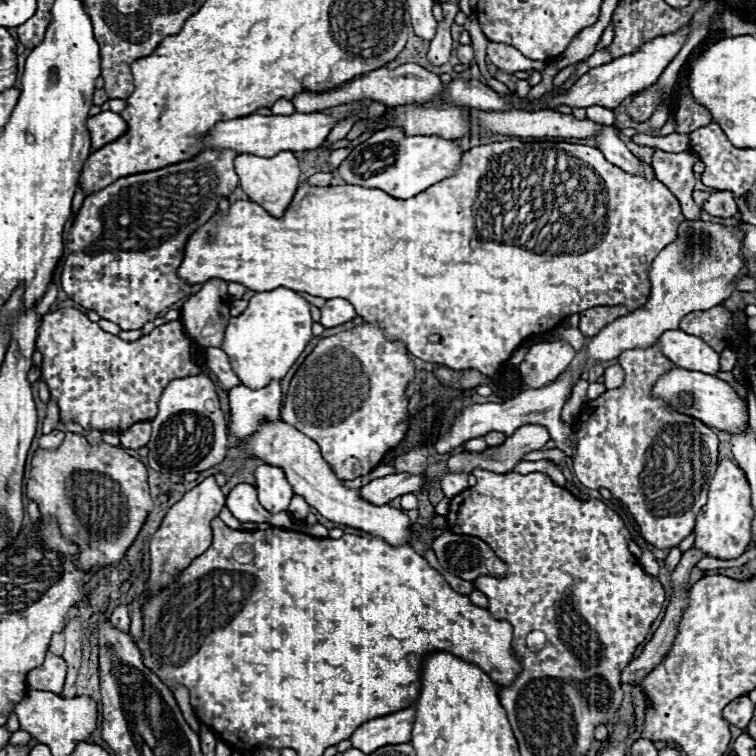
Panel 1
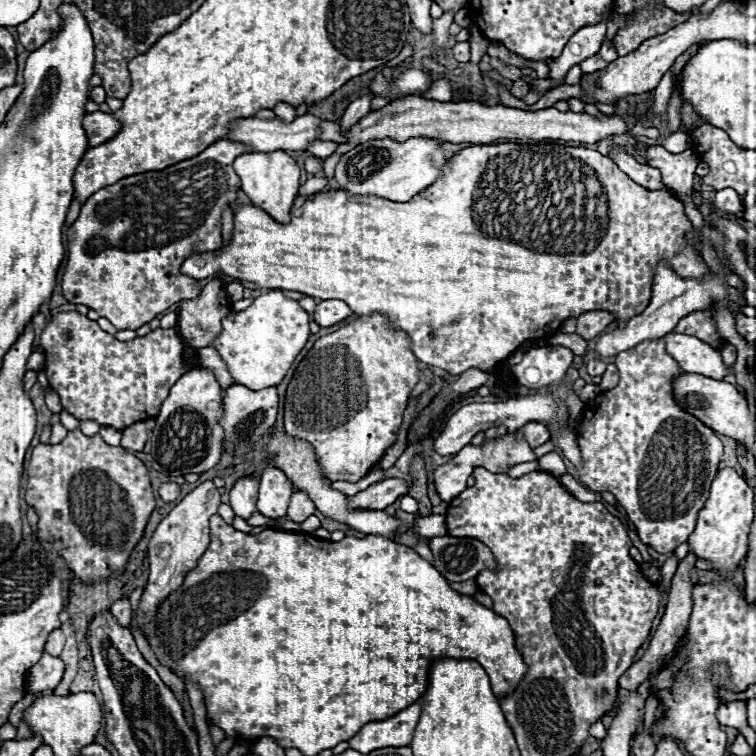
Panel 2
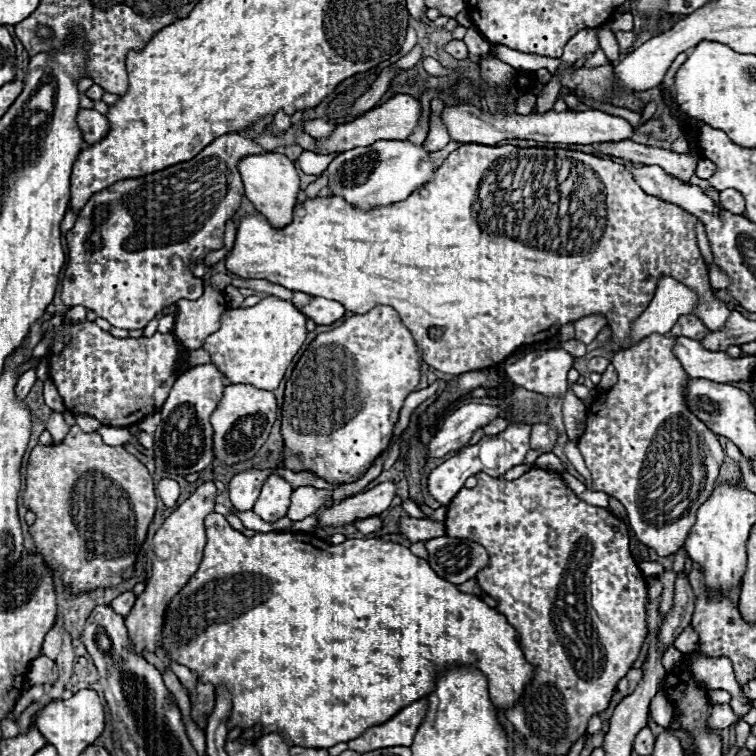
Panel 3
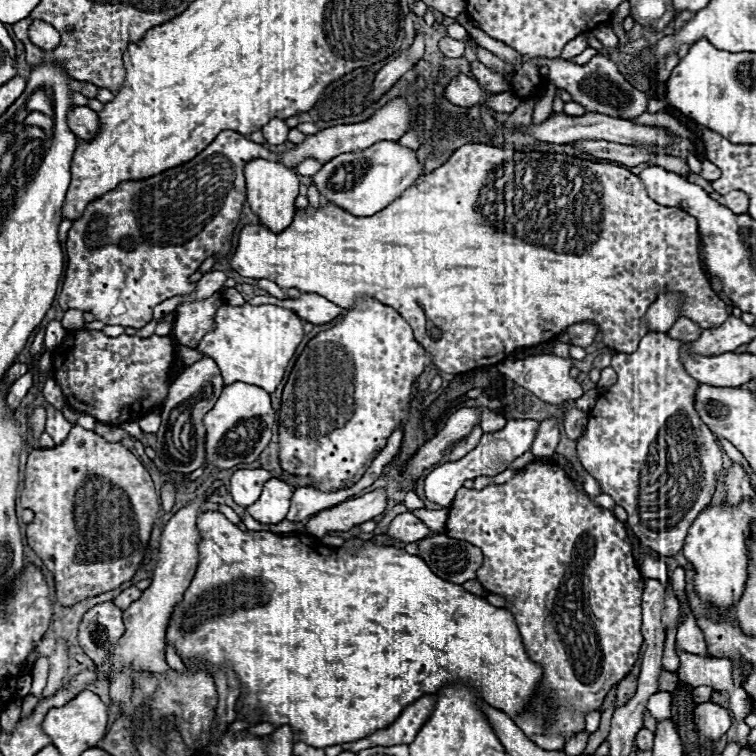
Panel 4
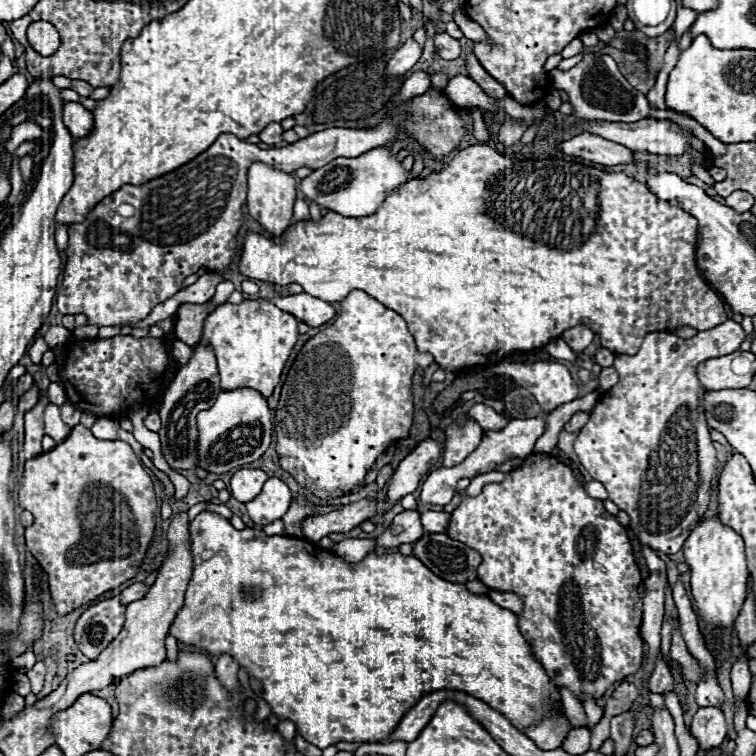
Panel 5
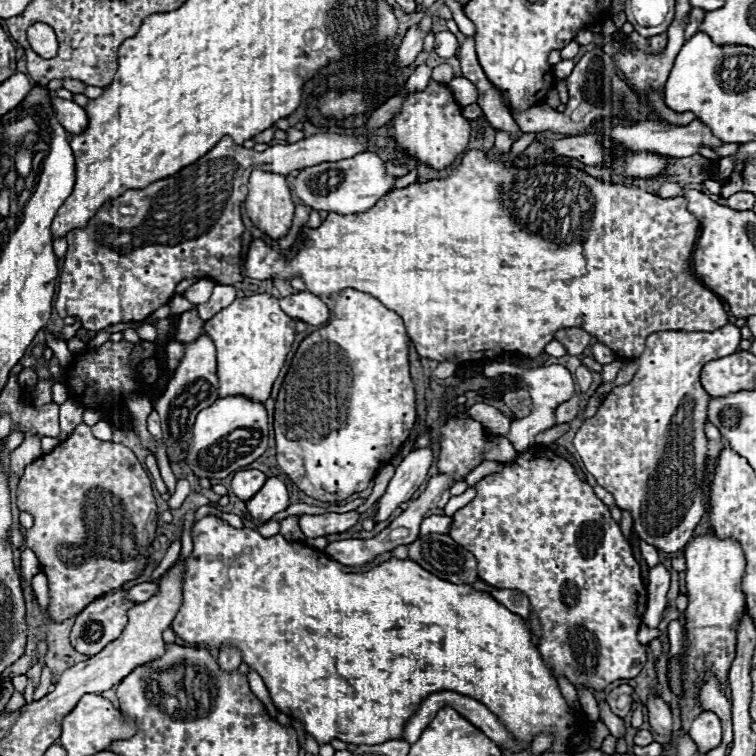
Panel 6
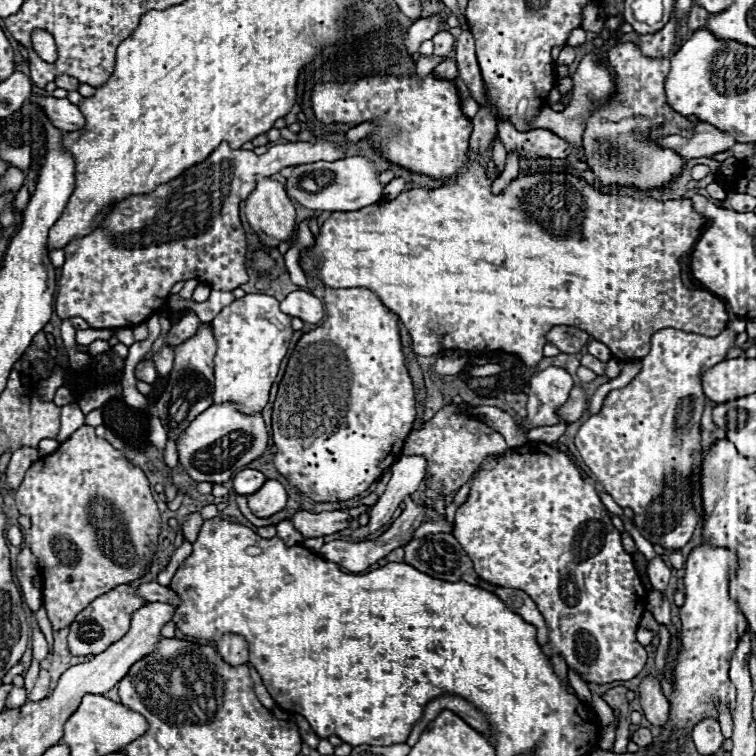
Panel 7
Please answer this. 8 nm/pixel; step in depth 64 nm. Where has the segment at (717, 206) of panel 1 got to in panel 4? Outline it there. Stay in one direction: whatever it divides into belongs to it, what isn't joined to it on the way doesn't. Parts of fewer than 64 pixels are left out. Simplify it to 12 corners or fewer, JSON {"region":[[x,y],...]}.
{"region":[[740,190],[724,194],[724,206],[736,214],[748,212],[748,196]]}

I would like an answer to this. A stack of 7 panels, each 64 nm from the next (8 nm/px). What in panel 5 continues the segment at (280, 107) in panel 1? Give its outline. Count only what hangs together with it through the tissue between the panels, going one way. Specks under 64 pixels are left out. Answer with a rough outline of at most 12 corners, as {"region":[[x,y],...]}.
{"region":[[272,122],[258,136],[266,144],[282,142],[284,128]]}

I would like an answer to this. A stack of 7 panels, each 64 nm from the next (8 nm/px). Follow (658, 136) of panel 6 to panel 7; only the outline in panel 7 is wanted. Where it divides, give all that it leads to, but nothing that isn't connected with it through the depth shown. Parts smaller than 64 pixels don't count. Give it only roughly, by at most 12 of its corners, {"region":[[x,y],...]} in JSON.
{"region":[[706,122],[692,134],[656,140],[684,158],[712,156],[732,148],[732,136]]}

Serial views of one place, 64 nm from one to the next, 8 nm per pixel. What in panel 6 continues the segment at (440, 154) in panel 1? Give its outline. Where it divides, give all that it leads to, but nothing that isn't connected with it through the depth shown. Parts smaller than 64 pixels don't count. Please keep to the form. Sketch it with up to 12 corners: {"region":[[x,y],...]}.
{"region":[[376,152],[304,168],[296,196],[314,210],[368,212],[396,176]]}

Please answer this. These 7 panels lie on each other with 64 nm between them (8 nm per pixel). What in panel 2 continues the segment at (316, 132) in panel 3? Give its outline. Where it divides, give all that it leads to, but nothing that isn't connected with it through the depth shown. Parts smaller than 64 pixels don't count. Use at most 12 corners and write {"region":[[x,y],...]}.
{"region":[[323,120],[320,139],[346,142],[337,122]]}

